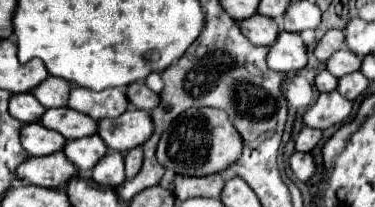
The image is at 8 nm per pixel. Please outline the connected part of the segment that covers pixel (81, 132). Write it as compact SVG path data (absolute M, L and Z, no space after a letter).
M49 108L43 114L41 124L63 134L67 140L93 136L97 132L97 122L71 108Z

